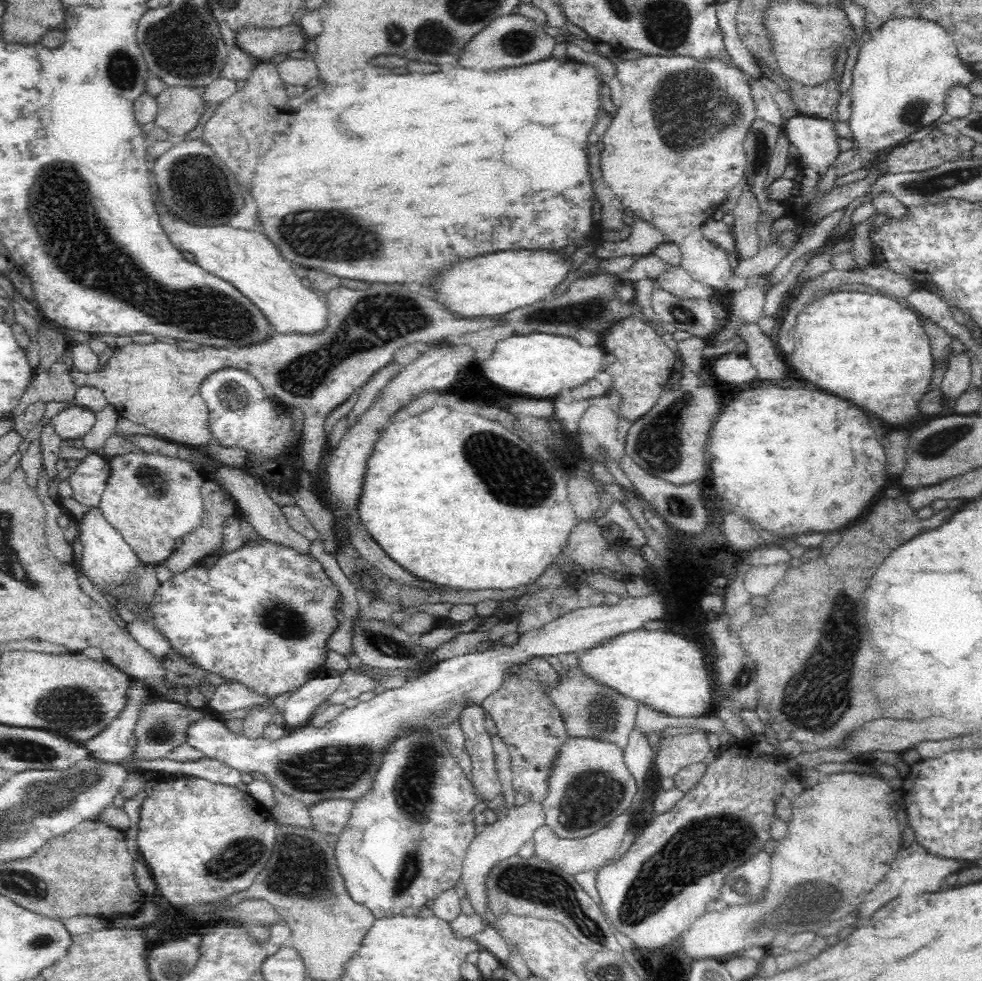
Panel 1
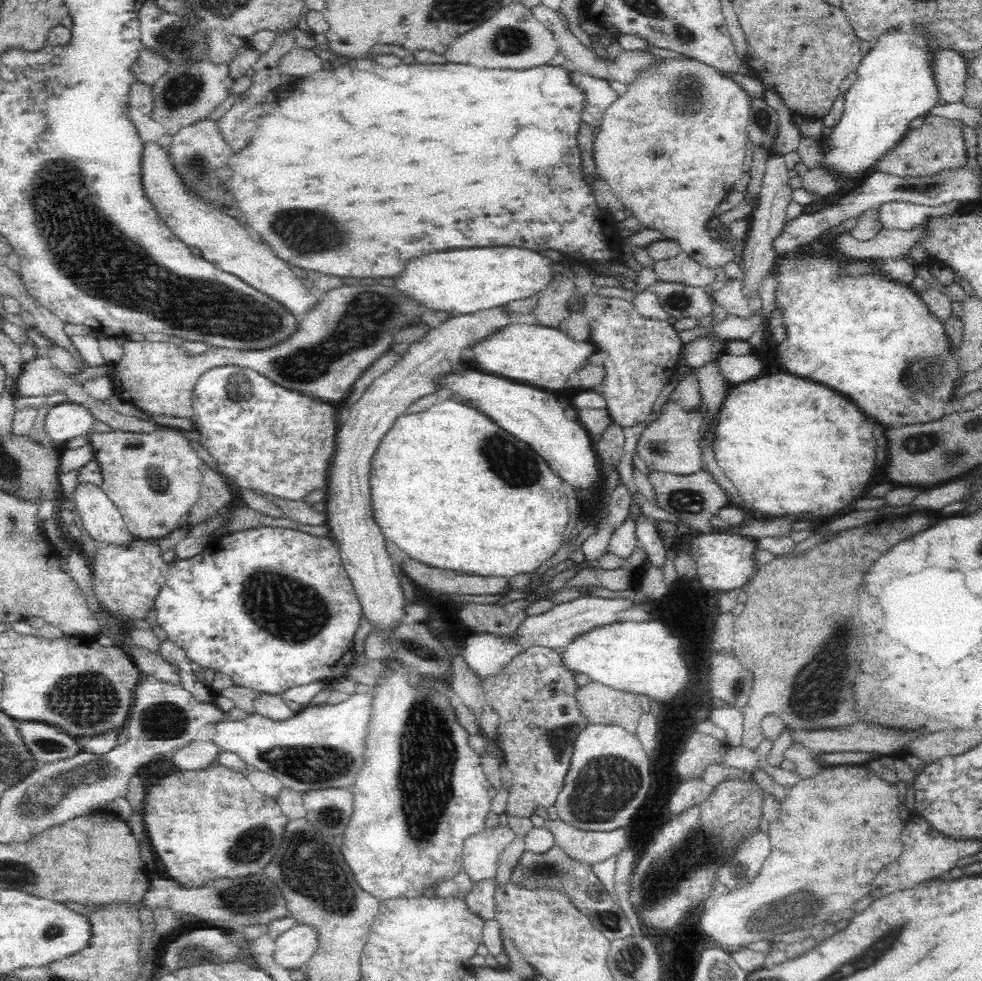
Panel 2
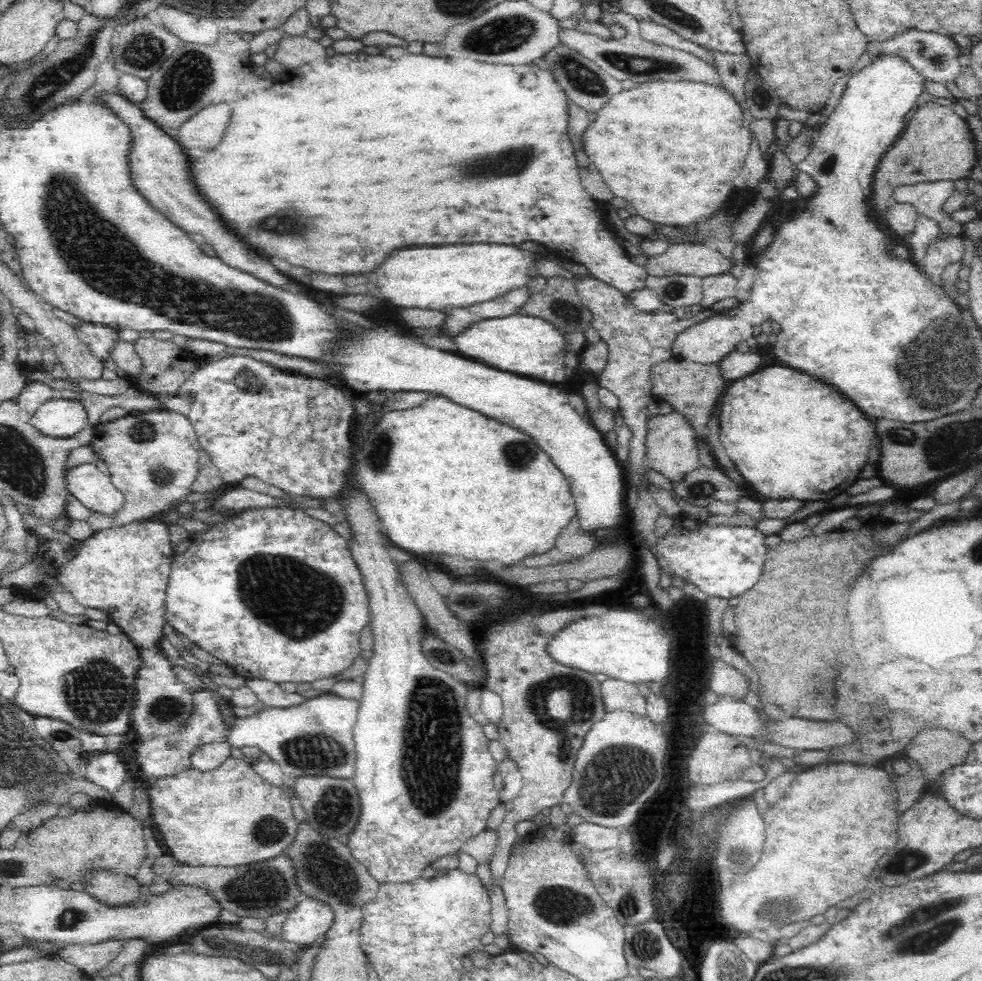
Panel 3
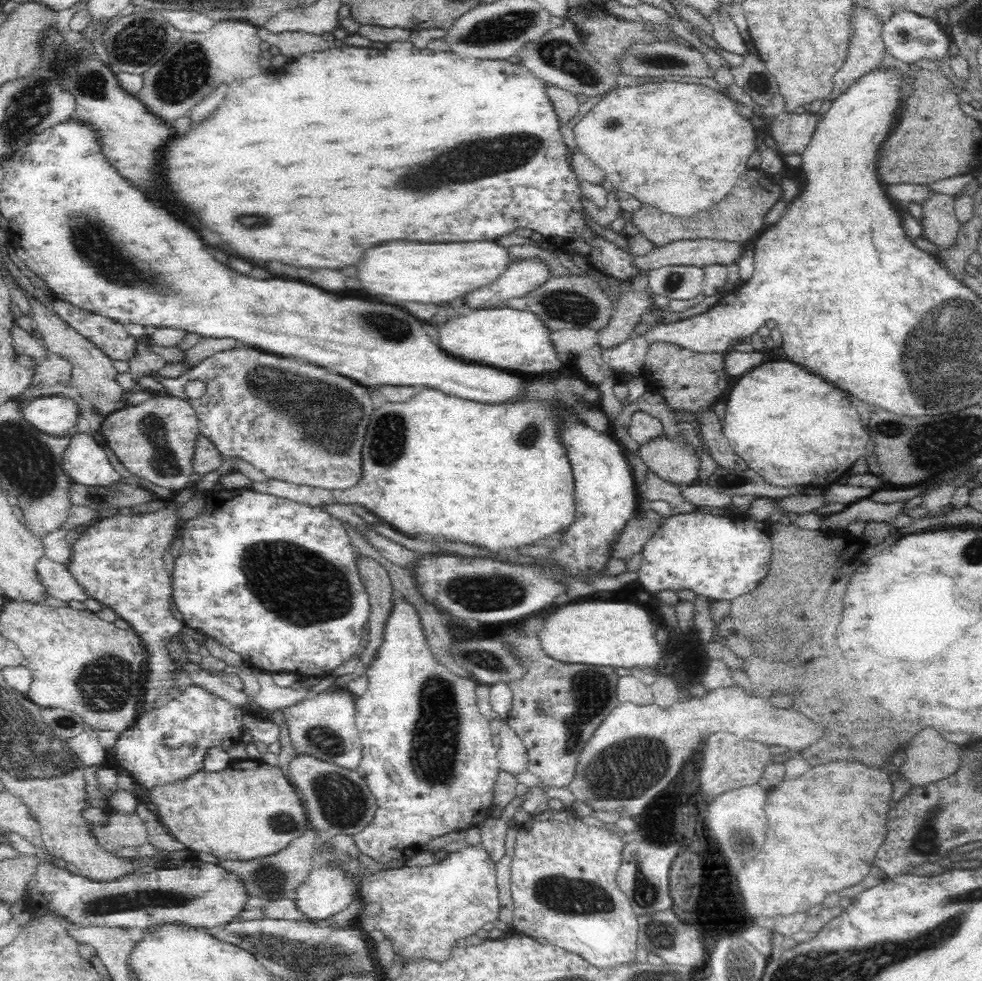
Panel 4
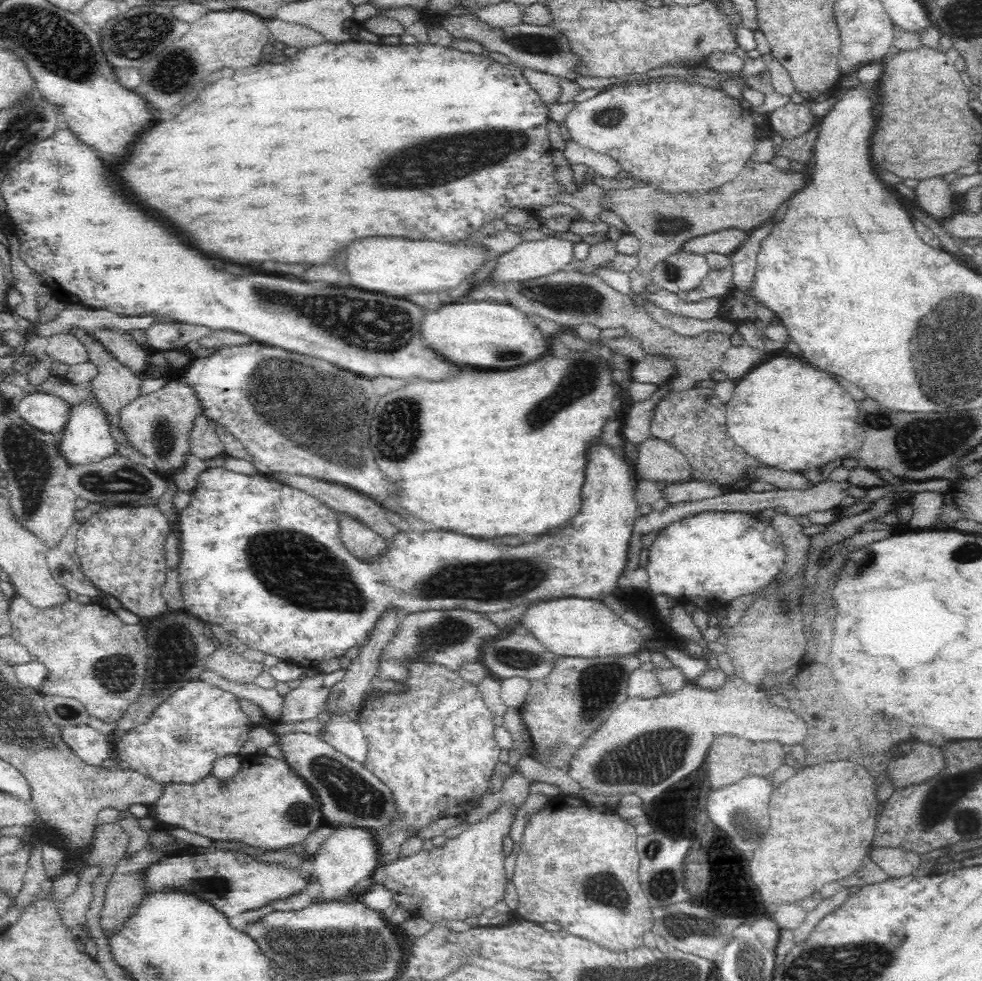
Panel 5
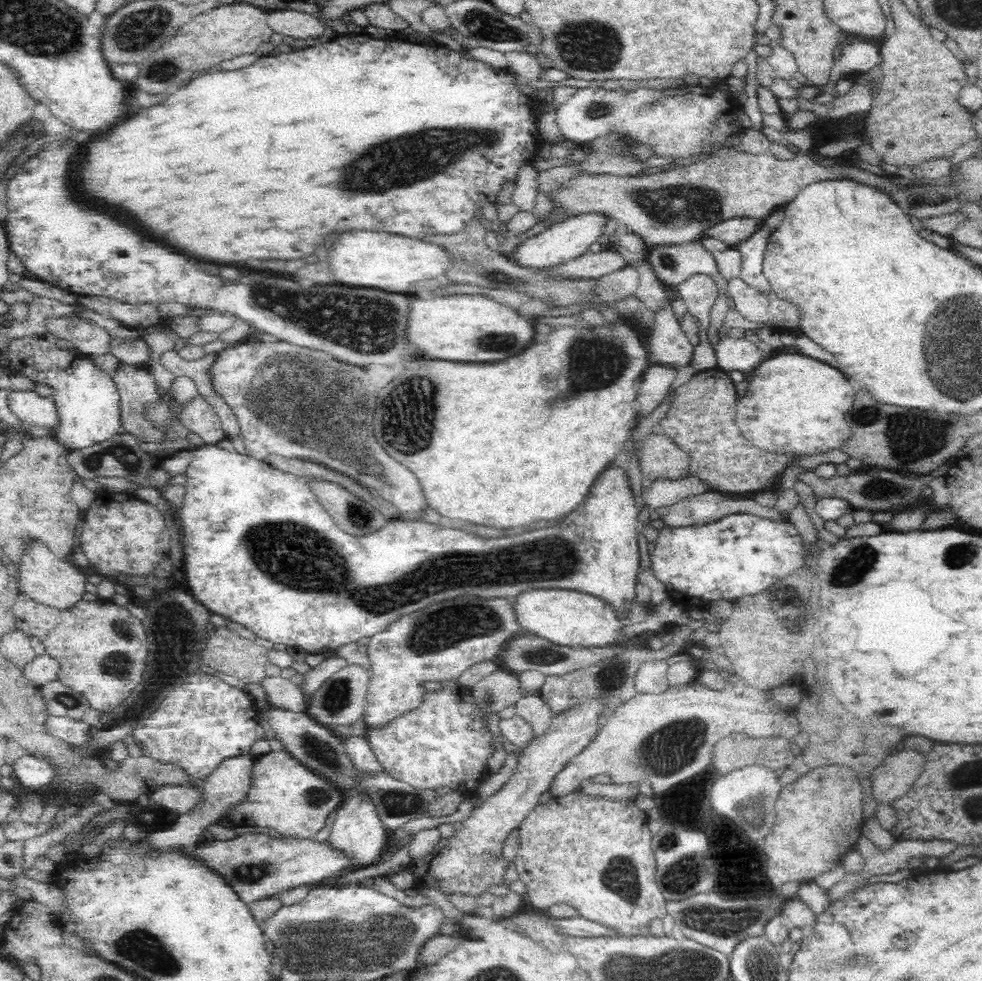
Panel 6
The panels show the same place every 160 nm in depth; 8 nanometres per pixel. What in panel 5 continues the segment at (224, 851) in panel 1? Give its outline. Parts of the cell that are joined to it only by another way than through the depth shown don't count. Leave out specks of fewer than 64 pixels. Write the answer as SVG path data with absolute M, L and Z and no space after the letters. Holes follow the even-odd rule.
M261 754L243 757L240 770L225 784L212 774L195 783L168 783L164 786L164 794L153 807L156 820L166 827L182 826L215 841L241 842L266 851L302 843L310 833L324 824L322 803L304 778L294 772L284 759Z

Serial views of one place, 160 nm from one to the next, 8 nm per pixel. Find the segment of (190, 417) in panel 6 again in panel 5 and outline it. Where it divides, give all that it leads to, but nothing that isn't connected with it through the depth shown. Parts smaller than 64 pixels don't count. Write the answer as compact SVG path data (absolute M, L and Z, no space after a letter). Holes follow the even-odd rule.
M204 413L197 414L190 429L189 453L200 460L208 460L224 454L224 450L225 444L216 434L212 420Z

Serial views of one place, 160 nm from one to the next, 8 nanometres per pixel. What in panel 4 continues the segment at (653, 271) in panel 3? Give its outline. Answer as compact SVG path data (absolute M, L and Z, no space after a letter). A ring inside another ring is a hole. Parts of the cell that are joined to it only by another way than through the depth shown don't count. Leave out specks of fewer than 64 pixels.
M726 239L677 240L654 248L644 256L631 259L636 269L648 269L670 265L692 265L702 267L709 264L732 264L743 254L743 243Z

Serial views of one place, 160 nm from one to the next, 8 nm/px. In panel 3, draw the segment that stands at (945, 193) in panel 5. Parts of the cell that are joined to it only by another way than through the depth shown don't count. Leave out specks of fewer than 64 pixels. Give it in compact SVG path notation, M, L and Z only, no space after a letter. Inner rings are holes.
M941 229L929 245L926 248L922 270L928 277L932 277L936 285L941 286L941 274L944 267L948 263L962 259L965 246L960 236L946 234Z

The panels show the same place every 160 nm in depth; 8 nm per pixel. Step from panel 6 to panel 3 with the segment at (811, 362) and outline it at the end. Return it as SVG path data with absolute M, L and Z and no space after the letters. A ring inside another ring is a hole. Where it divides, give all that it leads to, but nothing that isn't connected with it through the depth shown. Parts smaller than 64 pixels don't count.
M791 366L761 367L754 374L735 380L722 396L719 406L720 441L749 490L765 500L832 500L854 484L858 472L866 464L874 438L870 422L852 402L844 400L832 386Z

